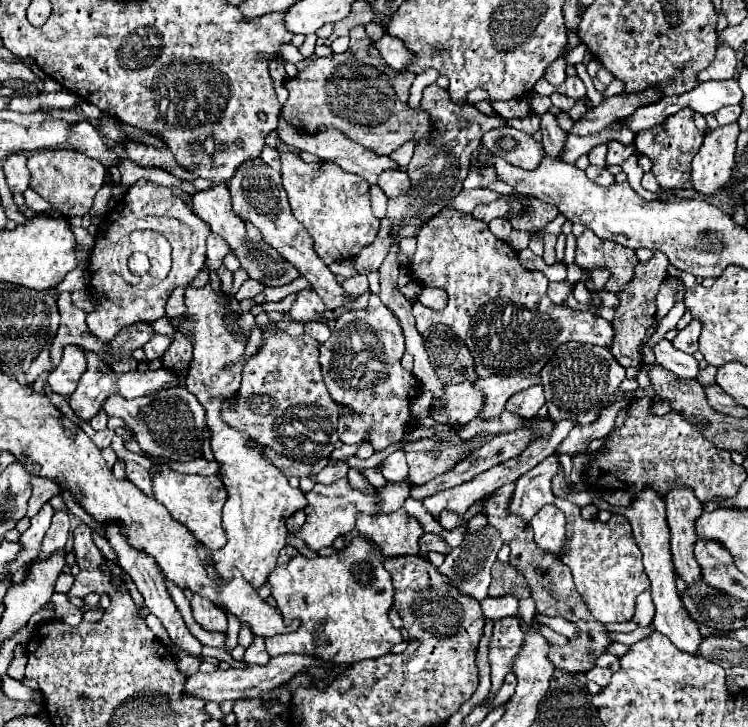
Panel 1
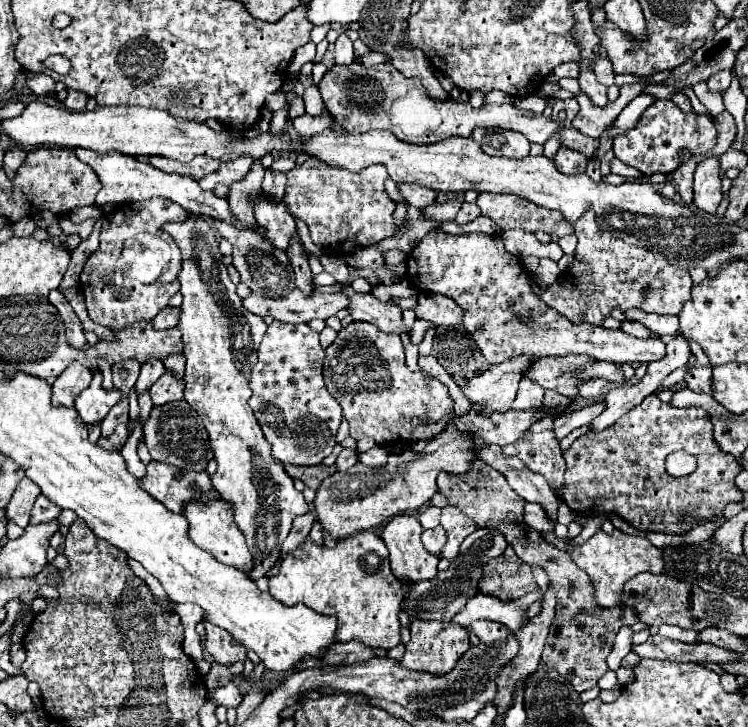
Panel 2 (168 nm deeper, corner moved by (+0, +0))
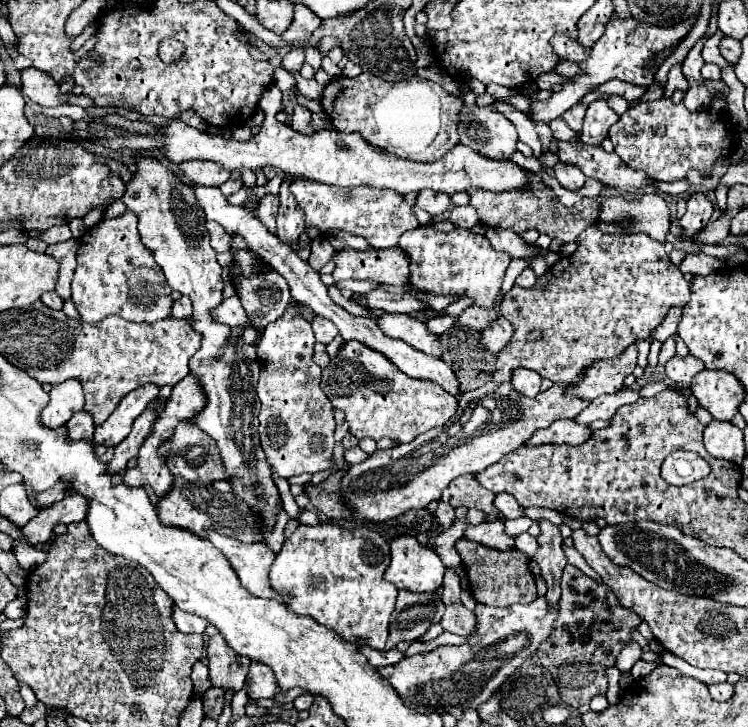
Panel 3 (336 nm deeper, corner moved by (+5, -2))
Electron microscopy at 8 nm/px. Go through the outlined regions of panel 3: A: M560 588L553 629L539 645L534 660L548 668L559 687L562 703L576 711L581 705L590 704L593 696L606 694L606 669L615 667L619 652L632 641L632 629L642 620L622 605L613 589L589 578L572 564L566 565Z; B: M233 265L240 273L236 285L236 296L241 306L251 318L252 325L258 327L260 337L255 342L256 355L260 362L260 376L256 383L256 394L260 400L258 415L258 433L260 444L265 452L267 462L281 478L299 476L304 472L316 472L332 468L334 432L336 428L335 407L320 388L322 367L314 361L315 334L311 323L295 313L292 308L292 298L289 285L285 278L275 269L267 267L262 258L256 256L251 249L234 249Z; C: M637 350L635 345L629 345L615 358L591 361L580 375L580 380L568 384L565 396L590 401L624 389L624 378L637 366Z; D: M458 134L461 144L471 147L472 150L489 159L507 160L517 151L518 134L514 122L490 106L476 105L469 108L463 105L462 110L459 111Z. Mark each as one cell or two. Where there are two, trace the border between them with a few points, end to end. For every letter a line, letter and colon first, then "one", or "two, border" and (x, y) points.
A: one
B: two, border (290, 306), (279, 317), (270, 321), (259, 331)
C: one
D: one

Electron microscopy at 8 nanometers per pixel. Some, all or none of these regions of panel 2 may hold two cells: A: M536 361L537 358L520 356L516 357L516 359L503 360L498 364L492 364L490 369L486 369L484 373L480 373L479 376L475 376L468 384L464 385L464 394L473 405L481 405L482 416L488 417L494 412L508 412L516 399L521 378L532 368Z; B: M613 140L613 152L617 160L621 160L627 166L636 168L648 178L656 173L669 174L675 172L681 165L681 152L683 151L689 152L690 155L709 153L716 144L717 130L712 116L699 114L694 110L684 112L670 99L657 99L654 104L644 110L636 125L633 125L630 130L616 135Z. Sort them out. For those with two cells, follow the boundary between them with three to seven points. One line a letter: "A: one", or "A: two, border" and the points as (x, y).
A: one
B: one

